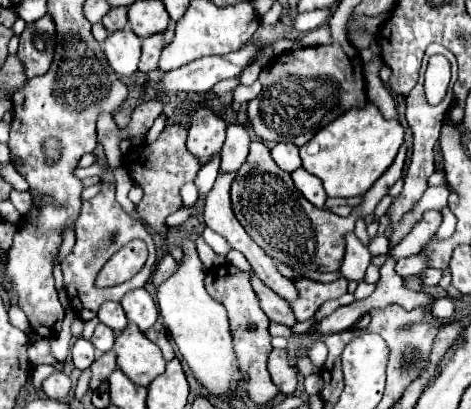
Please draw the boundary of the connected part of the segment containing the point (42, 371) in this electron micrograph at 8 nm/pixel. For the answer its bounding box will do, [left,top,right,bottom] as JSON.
[33,366,55,390]

